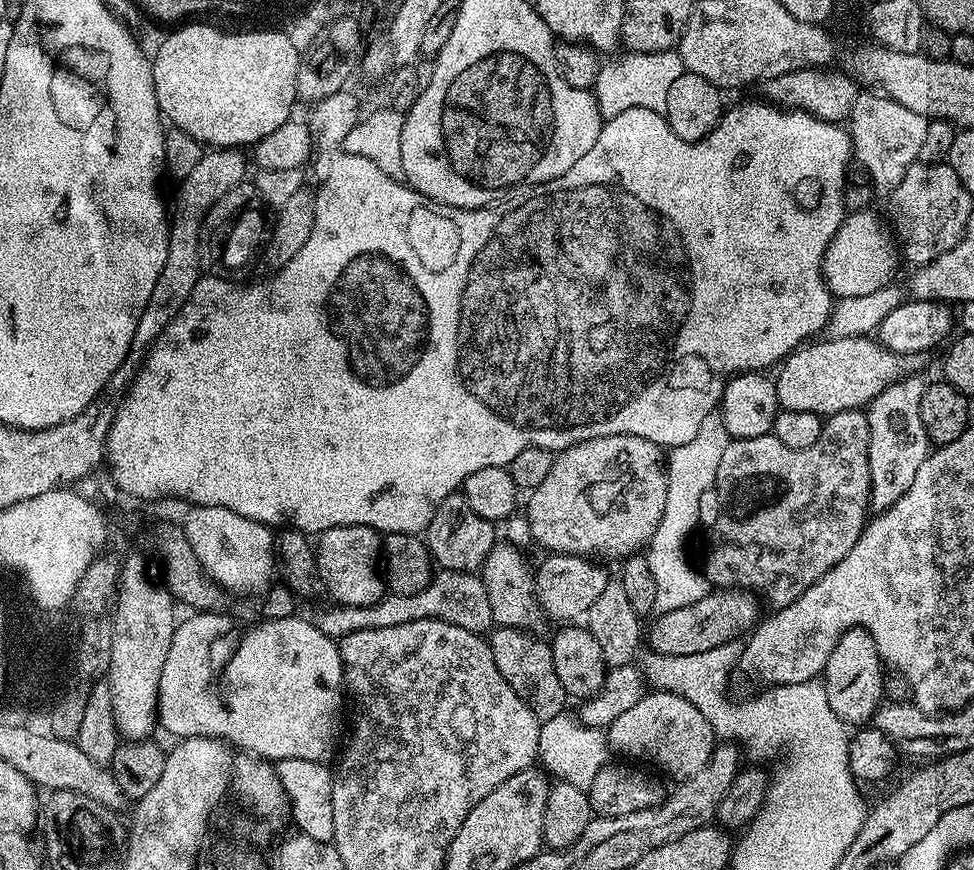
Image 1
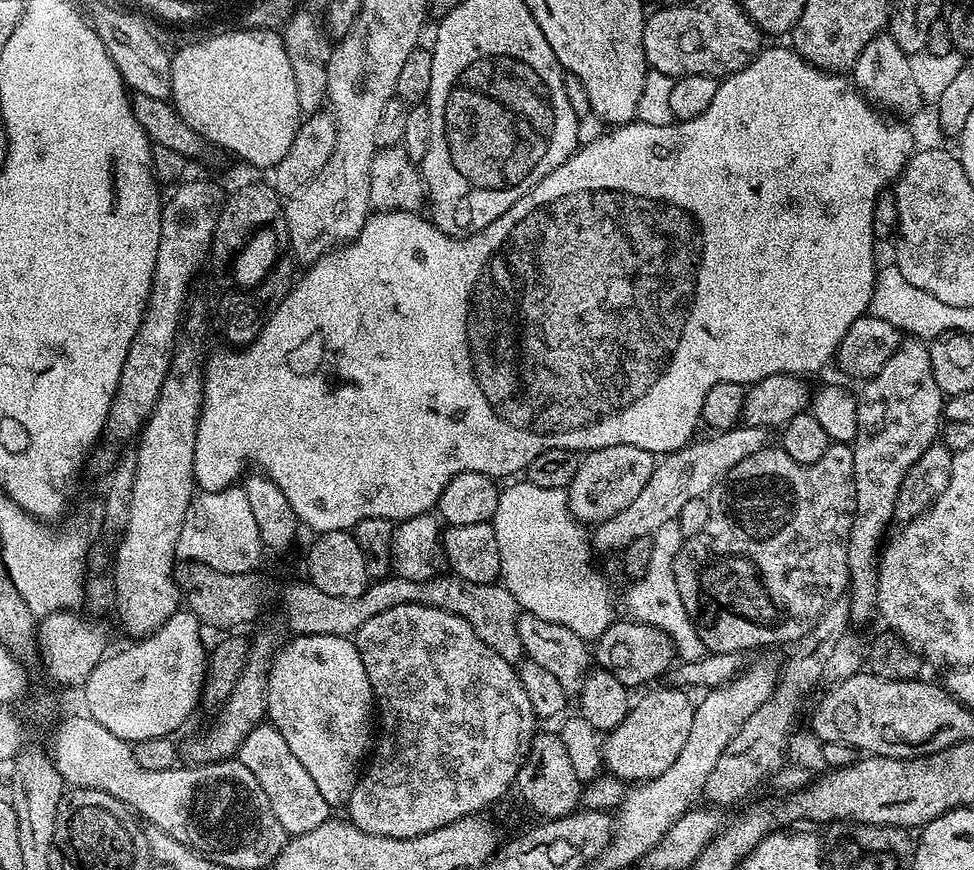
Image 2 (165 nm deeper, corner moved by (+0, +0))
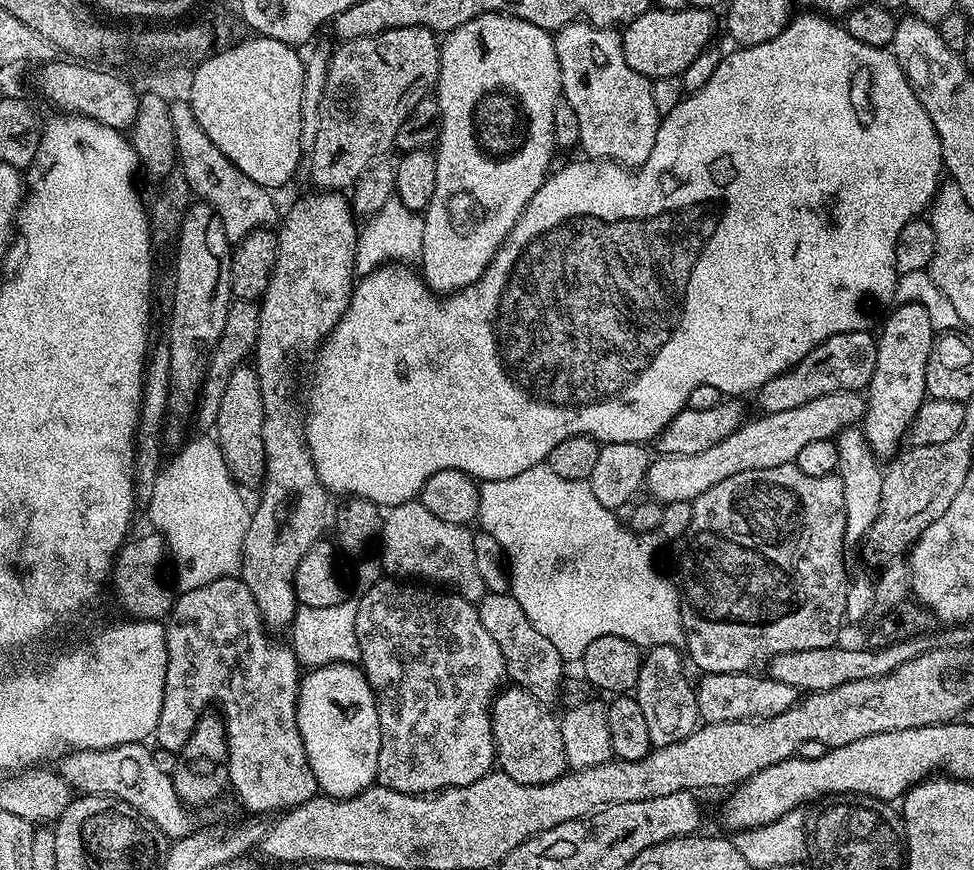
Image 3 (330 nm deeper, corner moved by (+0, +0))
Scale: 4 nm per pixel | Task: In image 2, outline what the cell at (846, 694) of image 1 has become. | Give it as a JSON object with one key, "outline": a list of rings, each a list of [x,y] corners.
{"outline":[[[904,338],[900,349],[878,370],[878,374],[859,389],[856,397],[858,406],[858,434],[852,439],[854,454],[854,494],[856,495],[856,513],[848,539],[848,575],[850,587],[846,595],[850,602],[850,618],[853,625],[864,624],[878,612],[878,582],[880,581],[880,553],[885,543],[884,531],[888,523],[896,516],[896,503],[902,482],[906,474],[926,454],[932,444],[937,443],[942,432],[942,413],[945,395],[938,382],[934,382],[934,370],[930,366],[929,345],[915,338]]]}

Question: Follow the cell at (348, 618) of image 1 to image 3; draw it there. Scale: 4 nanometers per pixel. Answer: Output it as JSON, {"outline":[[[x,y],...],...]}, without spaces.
{"outline":[[[488,592],[478,603],[478,611],[482,618],[482,626],[490,630],[490,638],[498,642],[498,650],[502,650],[504,671],[507,679],[517,688],[525,688],[538,702],[545,706],[560,696],[560,687],[564,684],[564,668],[566,661],[558,650],[554,650],[554,642],[546,638],[526,618],[526,610],[518,606],[518,602],[508,592]]]}

